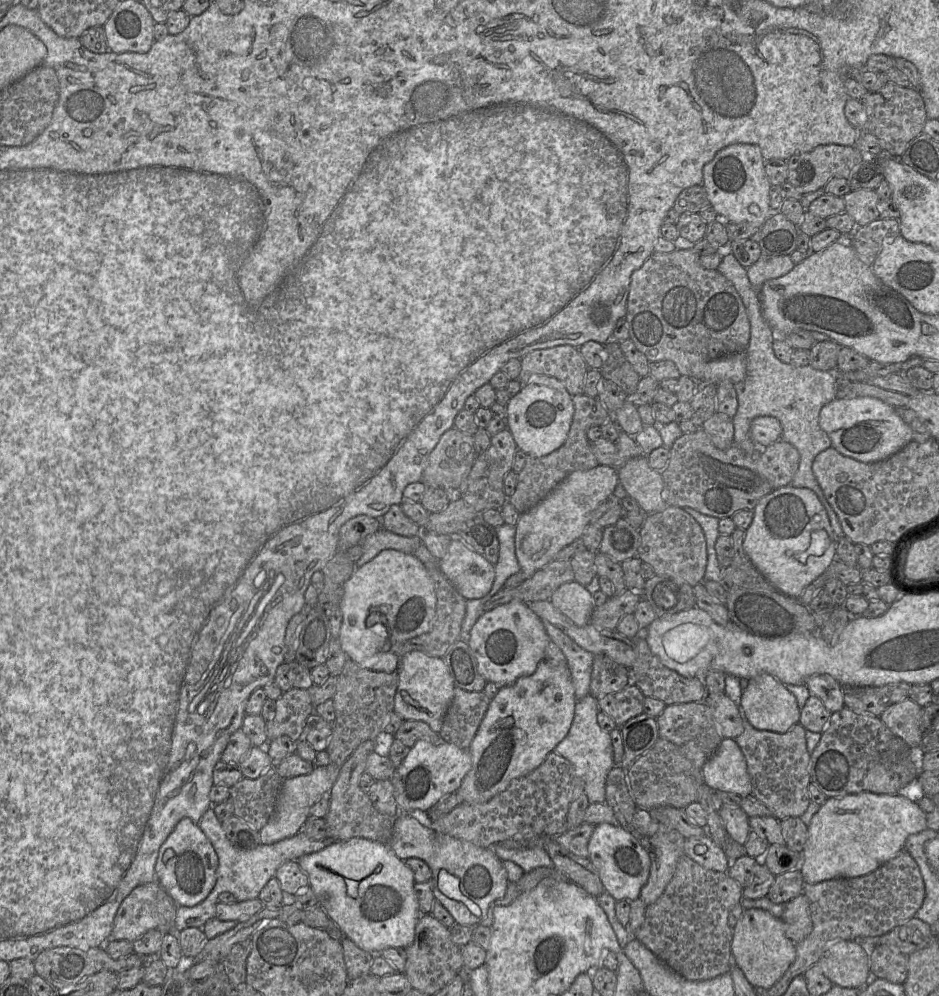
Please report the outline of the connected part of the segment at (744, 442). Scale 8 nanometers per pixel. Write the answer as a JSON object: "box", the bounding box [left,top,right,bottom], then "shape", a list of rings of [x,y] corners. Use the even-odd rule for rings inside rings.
{"box":[716,254,844,536],"shape":[[[731,254],[724,255],[716,269],[732,283],[746,308],[750,322],[750,339],[745,350],[747,356],[746,376],[734,385],[737,392],[738,408],[733,417],[734,444],[747,454],[761,454],[762,449],[751,438],[750,425],[758,416],[776,418],[782,426],[782,439],[792,444],[799,452],[800,461],[790,486],[812,490],[823,505],[835,535],[844,536],[842,526],[831,505],[827,502],[812,471],[815,457],[831,447],[831,440],[819,426],[819,414],[824,405],[837,398],[838,371],[820,371],[810,365],[796,367],[778,360],[773,351],[774,334],[764,319],[758,293],[751,286],[744,268]]]}

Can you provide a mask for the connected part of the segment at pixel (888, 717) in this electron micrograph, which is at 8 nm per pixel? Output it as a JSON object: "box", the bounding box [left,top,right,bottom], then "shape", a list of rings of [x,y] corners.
{"box":[879,698,923,749],"shape":[[[907,698],[889,706],[879,718],[896,737],[905,742],[909,749],[919,748],[923,737],[922,709],[917,703]]]}

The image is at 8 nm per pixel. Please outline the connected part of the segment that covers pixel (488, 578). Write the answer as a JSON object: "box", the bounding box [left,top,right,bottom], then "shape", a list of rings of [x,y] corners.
{"box":[439,540,495,600],"shape":[[[451,540],[439,568],[457,592],[467,600],[489,593],[495,579],[495,566],[462,540]]]}

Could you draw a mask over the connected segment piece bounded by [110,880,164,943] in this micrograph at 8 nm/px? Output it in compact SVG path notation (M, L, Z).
M157 880L142 884L134 888L121 902L114 918L111 940L127 940L133 943L136 939L158 926L158 912L156 910L156 895L164 890Z

